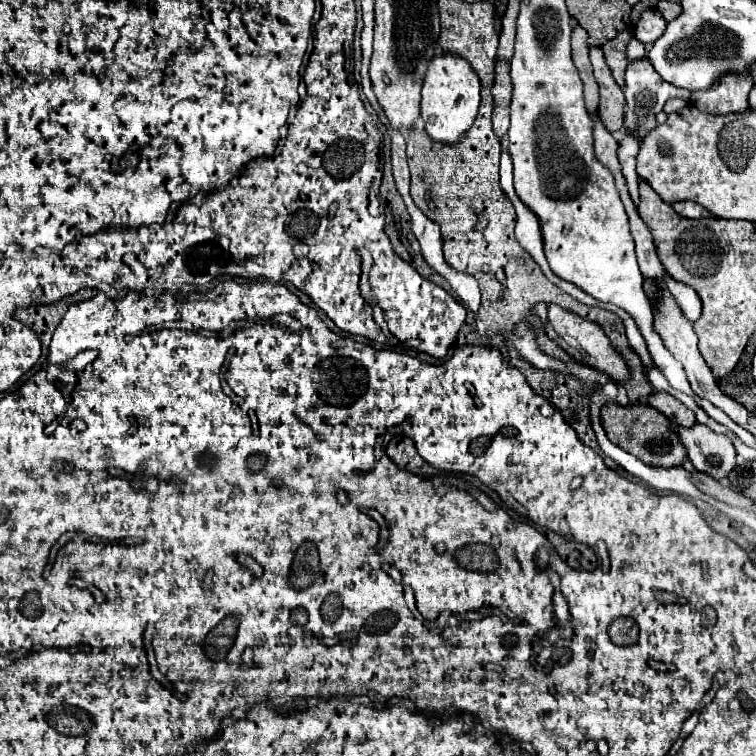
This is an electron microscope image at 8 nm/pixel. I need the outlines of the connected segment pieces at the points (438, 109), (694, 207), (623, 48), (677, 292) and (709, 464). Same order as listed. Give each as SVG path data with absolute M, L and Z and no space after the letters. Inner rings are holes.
M457 54L435 56L429 64L421 90L421 118L429 138L443 144L459 142L475 122L479 110L479 90L479 78L467 60Z
M675 202L673 208L675 208L675 212L679 212L681 216L687 216L687 218L707 218L707 216L711 216L707 210L703 210L703 206L699 206L695 202Z
M623 30L619 32L613 40L609 40L607 44L603 44L603 54L605 60L613 72L613 78L619 86L623 86L623 74L625 74L625 66L627 66L627 44L631 42L633 32L631 30Z
M665 274L665 286L671 292L671 296L675 298L675 302L679 304L681 312L685 314L685 318L689 322L695 322L701 316L701 300L699 300L699 294L691 286L687 286L683 282L679 284L679 280L671 278L669 274Z
M695 424L693 428L683 428L679 432L681 442L687 448L691 464L709 474L715 480L727 478L735 468L735 446L725 434L715 434L703 424Z

